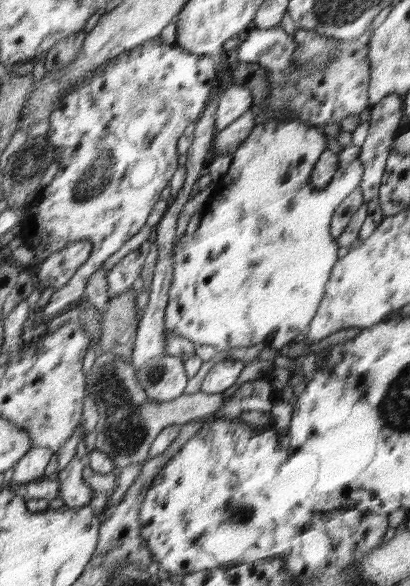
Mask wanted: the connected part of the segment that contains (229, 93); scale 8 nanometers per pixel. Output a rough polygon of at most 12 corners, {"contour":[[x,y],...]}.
{"contour":[[232,85],[220,95],[216,132],[249,112],[249,88]]}

